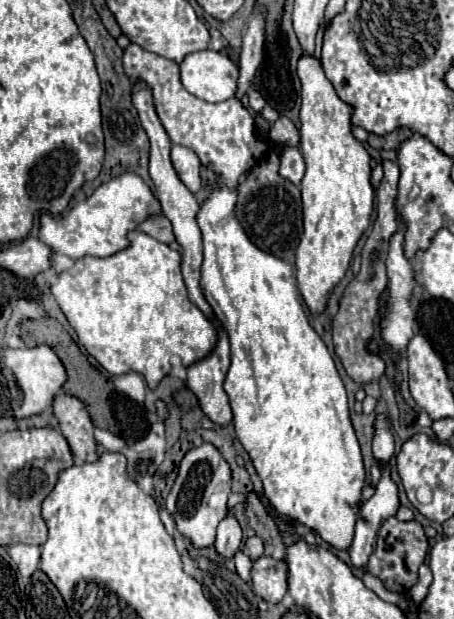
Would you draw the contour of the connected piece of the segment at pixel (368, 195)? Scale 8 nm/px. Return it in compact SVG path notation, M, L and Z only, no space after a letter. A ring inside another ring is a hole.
M303 53L297 63L297 73L301 79L303 97L299 111L299 149L307 171L301 183L305 229L297 247L295 275L305 303L313 313L319 313L325 309L331 289L343 279L353 249L363 231L369 227L373 211L373 185L369 153L353 135L351 117L355 107L337 95L315 55Z

